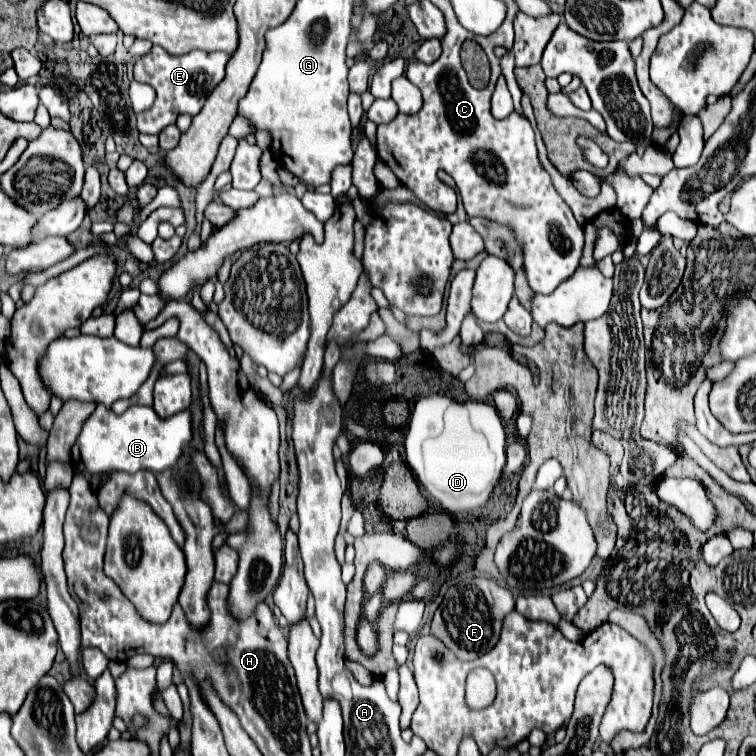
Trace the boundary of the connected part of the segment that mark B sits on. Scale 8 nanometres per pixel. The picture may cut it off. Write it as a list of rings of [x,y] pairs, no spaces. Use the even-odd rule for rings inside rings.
[[[102,404],[96,406],[96,412],[84,422],[82,432],[72,448],[72,464],[80,472],[88,474],[110,474],[110,472],[128,472],[152,470],[162,472],[164,468],[176,466],[176,460],[192,442],[192,414],[184,410],[172,418],[160,418],[154,408],[132,406],[124,414],[114,414]]]

